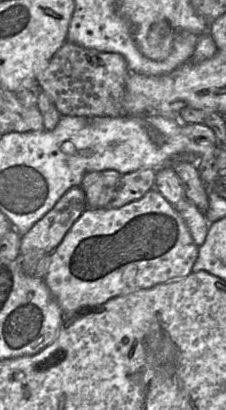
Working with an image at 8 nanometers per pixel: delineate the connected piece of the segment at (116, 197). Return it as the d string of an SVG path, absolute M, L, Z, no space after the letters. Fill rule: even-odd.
M147 168L121 175L119 180L102 192L98 208L116 209L142 198L155 187L156 170Z

